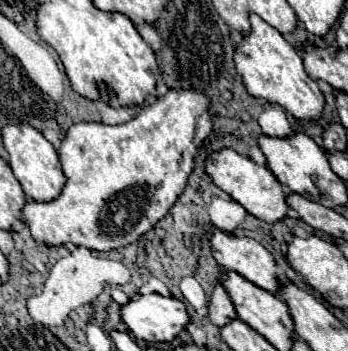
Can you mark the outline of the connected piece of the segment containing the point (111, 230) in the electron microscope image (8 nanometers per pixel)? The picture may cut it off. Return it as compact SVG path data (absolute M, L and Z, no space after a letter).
M168 90L154 104L140 108L138 116L124 124L72 124L58 148L60 166L66 176L66 184L60 196L50 202L26 202L22 208L22 220L26 222L32 238L46 246L74 244L96 252L108 252L120 246L128 246L142 234L152 230L154 224L168 214L170 206L182 194L186 178L194 168L196 148L210 132L212 122L208 114L208 98L198 90Z

